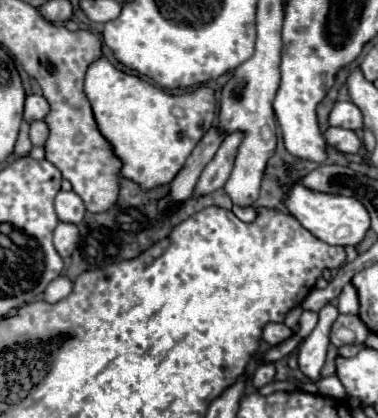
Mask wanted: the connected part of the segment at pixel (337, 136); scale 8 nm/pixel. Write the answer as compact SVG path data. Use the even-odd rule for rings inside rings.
M330 126L326 132L326 142L330 146L334 146L336 150L344 152L344 154L356 154L362 146L360 138L356 136L354 130L346 130L346 128L336 128L336 126Z

